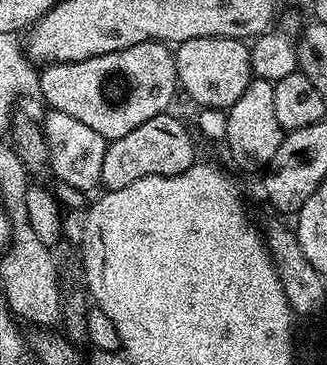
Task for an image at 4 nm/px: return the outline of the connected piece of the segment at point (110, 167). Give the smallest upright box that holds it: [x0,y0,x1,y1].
[101,112,195,190]

